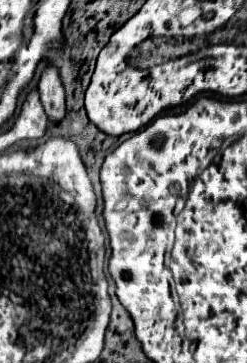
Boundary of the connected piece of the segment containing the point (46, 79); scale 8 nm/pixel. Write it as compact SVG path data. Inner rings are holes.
M47 65L39 79L39 93L41 103L45 107L45 113L51 121L61 121L65 117L65 91L59 77L59 69L53 65Z

